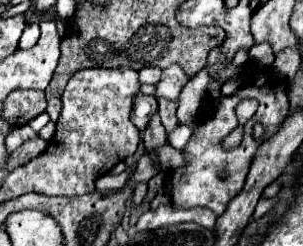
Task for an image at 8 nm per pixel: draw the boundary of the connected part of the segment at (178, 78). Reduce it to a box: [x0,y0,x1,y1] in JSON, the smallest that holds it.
[156,64,192,100]

